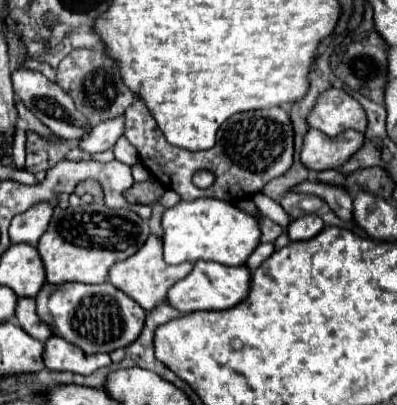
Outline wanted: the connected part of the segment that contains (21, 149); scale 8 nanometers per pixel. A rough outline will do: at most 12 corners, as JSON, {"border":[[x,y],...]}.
{"border":[[16,129],[12,143],[14,166],[25,167],[26,132]]}

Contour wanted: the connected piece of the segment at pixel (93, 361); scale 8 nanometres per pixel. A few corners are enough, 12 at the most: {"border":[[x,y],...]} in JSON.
{"border":[[50,336],[44,366],[92,374],[112,364],[108,354],[84,354],[78,346]]}

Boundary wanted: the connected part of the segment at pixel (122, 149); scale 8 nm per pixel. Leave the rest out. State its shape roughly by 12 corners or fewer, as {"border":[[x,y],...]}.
{"border":[[124,136],[114,146],[116,160],[132,166],[138,152]]}

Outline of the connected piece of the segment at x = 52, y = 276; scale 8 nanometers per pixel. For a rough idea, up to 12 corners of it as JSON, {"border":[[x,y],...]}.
{"border":[[104,204],[54,210],[38,242],[50,284],[102,284],[148,224]]}

